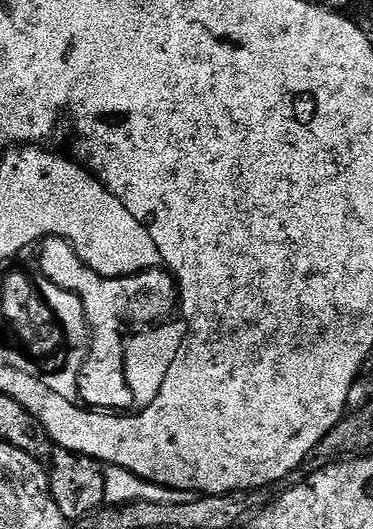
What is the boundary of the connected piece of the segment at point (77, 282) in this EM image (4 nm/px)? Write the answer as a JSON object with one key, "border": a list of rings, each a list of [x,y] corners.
{"border":[[[49,238],[40,250],[40,273],[59,288],[79,296],[89,326],[96,325],[97,350],[90,350],[91,353],[97,354],[97,358],[109,358],[105,366],[85,366],[85,374],[78,374],[81,377],[81,394],[85,394],[89,402],[97,402],[98,405],[125,406],[129,402],[129,392],[125,390],[125,378],[121,378],[121,334],[117,334],[117,326],[123,322],[154,321],[166,314],[174,301],[169,279],[163,274],[135,280],[121,276],[107,278],[93,266],[87,266],[79,256],[76,245],[63,238]]]}

